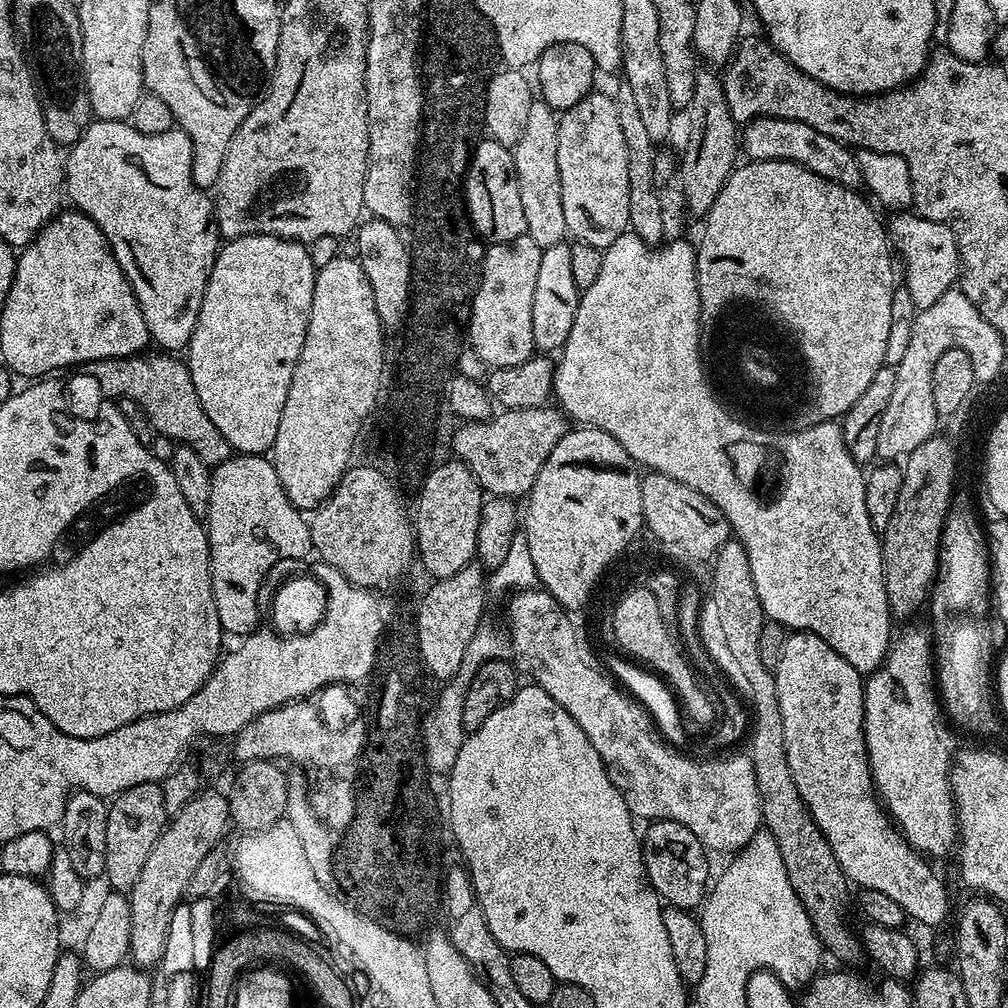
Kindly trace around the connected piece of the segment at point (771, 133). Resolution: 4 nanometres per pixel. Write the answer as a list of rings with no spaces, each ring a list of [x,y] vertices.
[[[773,116],[754,118],[743,125],[742,152],[743,155],[744,152],[748,155],[745,157],[749,161],[789,160],[830,182],[847,188],[859,189],[862,184],[853,149],[826,134],[818,134],[818,130],[814,130],[814,126],[806,126],[806,122]]]

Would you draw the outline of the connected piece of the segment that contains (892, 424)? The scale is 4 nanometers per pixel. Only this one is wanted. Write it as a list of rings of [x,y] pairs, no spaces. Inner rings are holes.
[[[956,286],[942,294],[934,306],[926,306],[916,313],[910,330],[910,346],[896,367],[894,395],[890,397],[886,414],[882,414],[882,422],[878,426],[876,455],[881,461],[899,461],[922,442],[937,435],[938,417],[934,410],[934,394],[930,394],[930,378],[934,378],[934,362],[938,362],[938,358],[951,348],[966,350],[966,354],[970,354],[974,374],[981,385],[991,385],[1004,368],[1005,340],[994,326],[990,326],[990,322],[986,322],[986,318],[982,318],[982,314],[978,314],[974,302],[970,302],[970,298],[966,298],[966,294]]]

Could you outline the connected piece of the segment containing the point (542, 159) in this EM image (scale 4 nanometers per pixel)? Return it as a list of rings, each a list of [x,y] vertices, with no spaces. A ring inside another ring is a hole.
[[[533,99],[530,115],[526,117],[526,130],[522,130],[522,138],[518,138],[512,148],[518,195],[522,197],[522,211],[526,213],[526,234],[542,250],[565,243],[568,236],[566,214],[562,210],[562,182],[558,174],[559,125],[557,113],[548,103]]]

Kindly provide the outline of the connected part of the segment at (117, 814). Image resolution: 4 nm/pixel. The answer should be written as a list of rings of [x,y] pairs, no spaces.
[[[140,783],[130,790],[121,792],[111,801],[106,824],[104,867],[109,889],[125,894],[131,893],[134,882],[138,882],[142,866],[146,866],[146,858],[150,858],[150,850],[154,850],[154,842],[158,842],[167,820],[168,813],[165,810],[164,795],[159,783]]]

